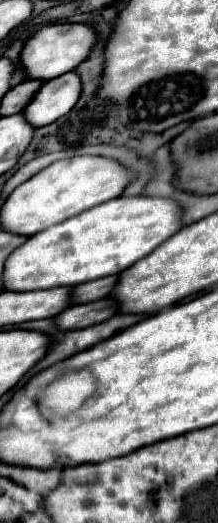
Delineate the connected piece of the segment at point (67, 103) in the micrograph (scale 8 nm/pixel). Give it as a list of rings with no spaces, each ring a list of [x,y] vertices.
[[[76,72],[62,74],[42,84],[38,94],[32,98],[30,106],[24,110],[26,120],[40,128],[56,122],[68,114],[80,98],[80,76]]]

